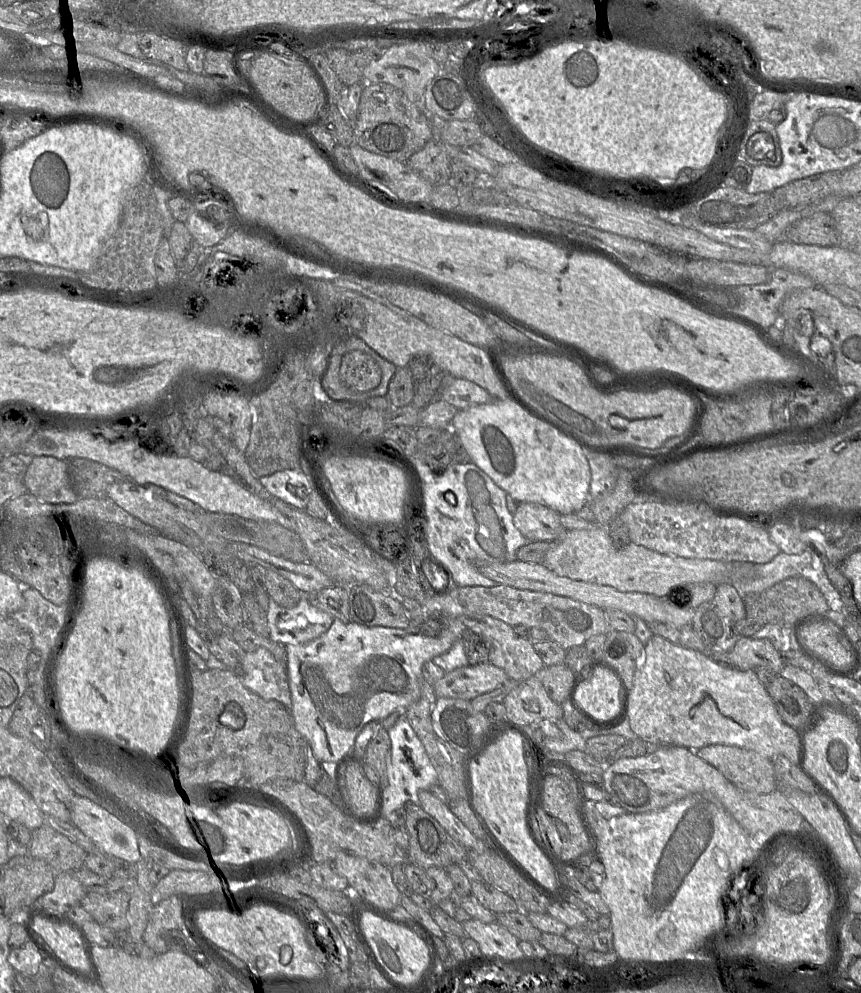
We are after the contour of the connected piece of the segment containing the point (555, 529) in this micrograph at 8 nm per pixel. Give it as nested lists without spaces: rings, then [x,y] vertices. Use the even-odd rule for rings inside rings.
[[[520,503],[513,514],[515,527],[529,541],[555,542],[566,529],[557,511],[536,503]]]

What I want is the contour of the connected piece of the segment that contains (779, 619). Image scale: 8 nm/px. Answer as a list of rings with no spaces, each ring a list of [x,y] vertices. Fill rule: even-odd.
[[[803,577],[787,578],[761,593],[748,594],[743,600],[746,616],[743,620],[735,622],[736,630],[741,637],[752,637],[766,624],[775,624],[783,630],[789,630],[801,616],[808,614],[827,616],[833,601],[826,599],[815,584]]]

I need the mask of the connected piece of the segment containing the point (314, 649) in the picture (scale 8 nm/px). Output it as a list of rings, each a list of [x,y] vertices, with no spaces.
[[[422,606],[421,613],[417,617],[410,619],[409,625],[406,628],[367,627],[352,621],[343,623],[339,619],[334,618],[330,628],[320,637],[304,644],[287,644],[286,667],[292,699],[290,713],[296,729],[311,746],[315,758],[319,762],[336,762],[354,749],[356,737],[367,723],[381,722],[393,712],[404,712],[407,707],[418,700],[421,694],[421,685],[423,682],[422,667],[424,663],[432,661],[434,657],[447,652],[457,640],[462,638],[466,631],[467,628],[459,617],[450,616],[435,609],[423,609]]]

